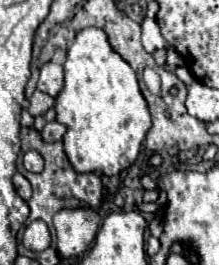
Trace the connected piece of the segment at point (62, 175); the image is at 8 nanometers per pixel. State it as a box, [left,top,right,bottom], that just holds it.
[16,127,102,235]

